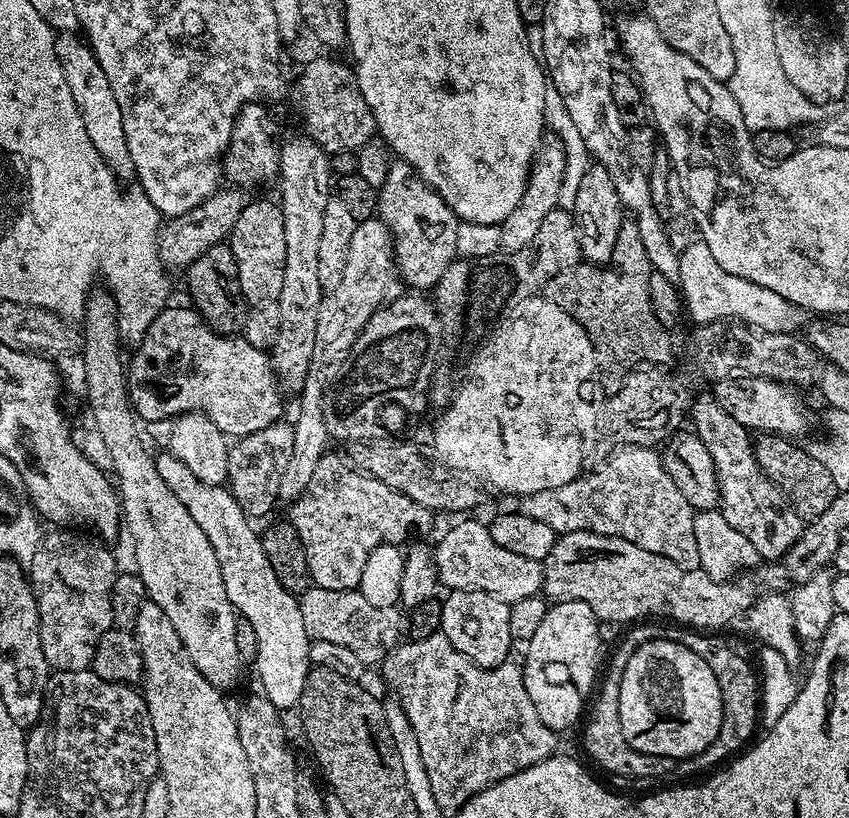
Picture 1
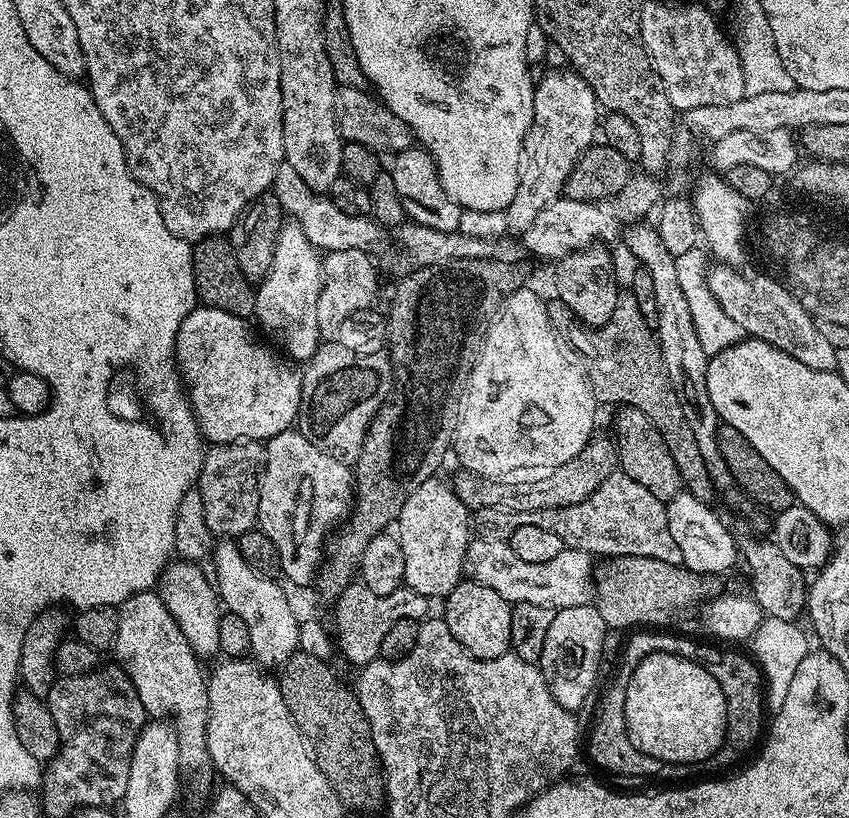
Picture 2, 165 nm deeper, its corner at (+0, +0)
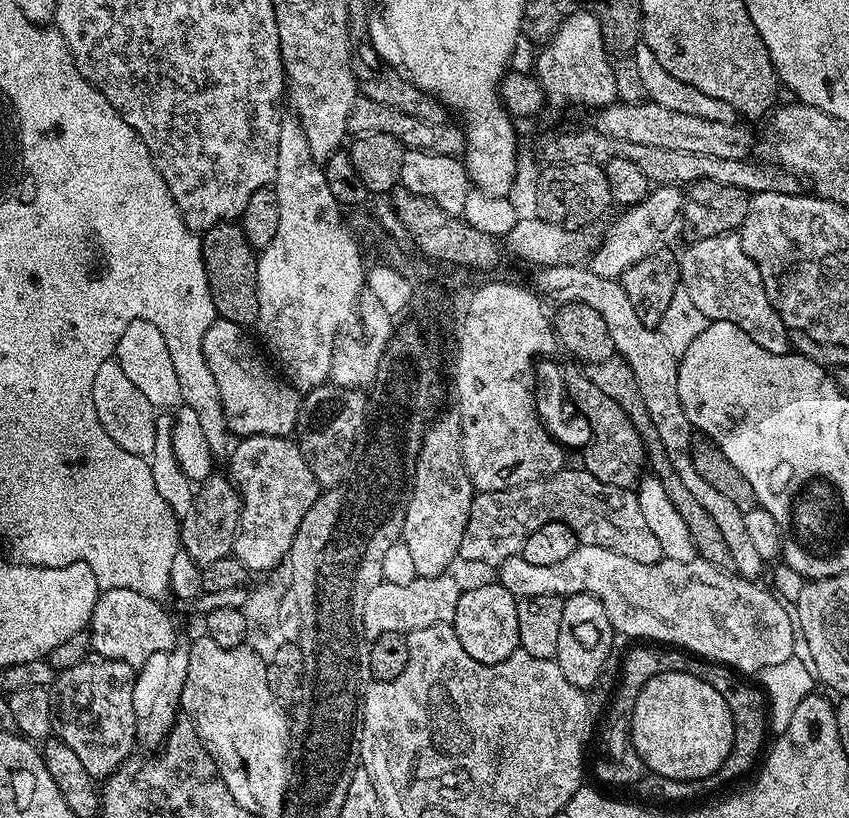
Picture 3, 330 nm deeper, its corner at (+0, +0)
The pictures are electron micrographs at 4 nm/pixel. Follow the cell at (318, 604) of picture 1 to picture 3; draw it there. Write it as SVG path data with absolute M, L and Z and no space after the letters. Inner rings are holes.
M452 574L442 576L418 576L406 586L396 586L393 582L383 581L370 595L366 597L366 606L362 606L362 630L369 641L377 640L382 634L391 632L410 633L414 630L422 630L426 626L435 624L451 624L454 614L458 610L458 598L462 591L462 584L452 577Z

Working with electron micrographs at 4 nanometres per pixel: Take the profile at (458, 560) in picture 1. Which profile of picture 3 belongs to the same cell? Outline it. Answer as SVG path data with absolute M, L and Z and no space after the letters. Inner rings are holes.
M580 544L574 554L569 554L563 562L551 566L534 566L531 562L526 562L522 555L511 556L506 558L506 562L499 564L498 572L498 582L506 590L510 590L512 596L519 598L550 594L567 598L579 592L596 596L598 602L604 604L616 632L644 642L675 646L688 654L696 652L692 654L718 664L727 664L741 674L758 674L766 666L778 666L778 662L793 659L795 652L792 651L795 650L796 644L798 648L798 632L794 627L793 613L784 609L784 604L778 597L771 596L764 588L759 588L755 579L733 574L721 565L711 564L709 560L697 558L678 562L663 559L647 564L634 562L634 558L626 558L602 546Z

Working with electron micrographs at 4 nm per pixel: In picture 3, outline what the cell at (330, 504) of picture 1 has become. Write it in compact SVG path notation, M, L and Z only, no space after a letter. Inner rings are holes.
M246 436L235 441L236 449L232 452L232 461L227 471L240 494L240 528L236 540L232 543L232 555L248 567L249 573L264 572L287 557L294 542L294 534L306 518L306 510L314 506L320 497L322 485L314 478L299 443L287 436Z

